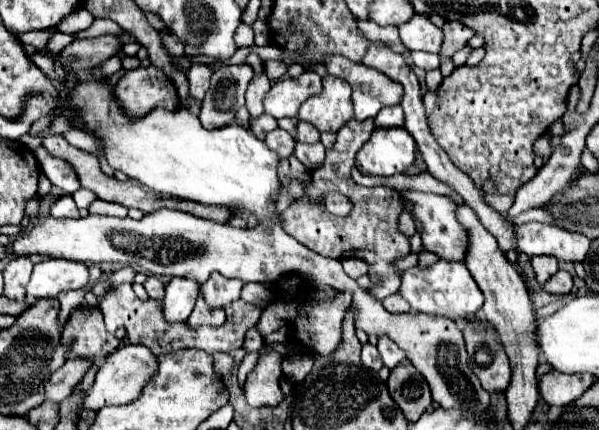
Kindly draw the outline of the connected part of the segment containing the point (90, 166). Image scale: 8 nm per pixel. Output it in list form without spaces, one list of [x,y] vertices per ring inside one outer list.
[[[44,116],[44,118],[40,118],[38,122],[34,122],[34,124],[30,126],[30,134],[32,134],[32,136],[42,136],[42,146],[44,146],[52,156],[62,158],[64,162],[68,162],[68,164],[74,168],[74,172],[78,174],[78,180],[80,180],[82,188],[92,190],[100,200],[116,202],[116,204],[122,204],[122,206],[126,206],[126,208],[138,208],[138,210],[142,210],[144,214],[150,214],[150,212],[154,212],[154,210],[158,210],[158,208],[166,208],[166,206],[168,206],[168,208],[182,210],[182,212],[194,214],[194,216],[198,216],[198,218],[206,218],[206,220],[222,222],[222,224],[230,218],[230,210],[224,210],[224,208],[210,208],[210,206],[198,206],[198,204],[196,204],[196,206],[188,206],[186,200],[176,200],[176,198],[164,198],[164,200],[160,200],[160,196],[156,196],[154,192],[146,192],[144,186],[137,186],[139,185],[138,181],[126,180],[118,182],[116,178],[106,176],[106,174],[100,170],[100,162],[98,162],[96,156],[92,156],[92,154],[84,152],[84,150],[78,150],[76,146],[70,146],[62,134],[48,134],[50,126],[52,126],[52,118],[50,118],[50,116]]]

